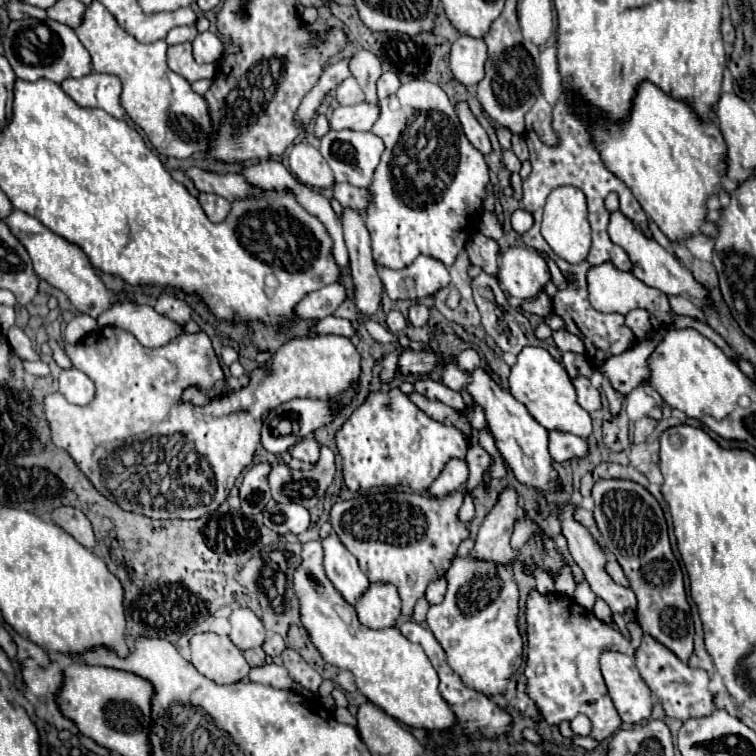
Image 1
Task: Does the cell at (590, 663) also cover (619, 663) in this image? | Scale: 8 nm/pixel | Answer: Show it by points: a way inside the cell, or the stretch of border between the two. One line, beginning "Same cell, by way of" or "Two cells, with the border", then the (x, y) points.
Two cells, with the border (623, 722), (612, 702), (604, 677), (602, 676), (600, 658), (605, 651), (616, 651), (622, 654), (633, 655)

